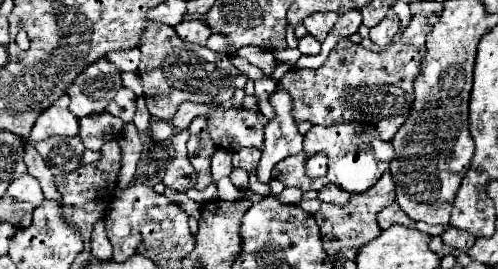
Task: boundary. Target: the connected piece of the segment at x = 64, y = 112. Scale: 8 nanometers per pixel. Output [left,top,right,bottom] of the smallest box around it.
[30,95,80,143]

